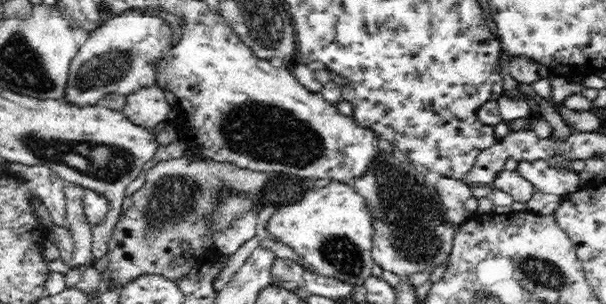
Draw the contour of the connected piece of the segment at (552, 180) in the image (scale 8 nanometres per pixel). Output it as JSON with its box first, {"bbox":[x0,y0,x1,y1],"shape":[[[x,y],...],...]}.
{"bbox":[516,159,580,196],"shape":[[[545,159],[533,162],[519,161],[516,171],[531,181],[537,191],[545,194],[563,196],[580,188],[578,172],[555,168]]]}

